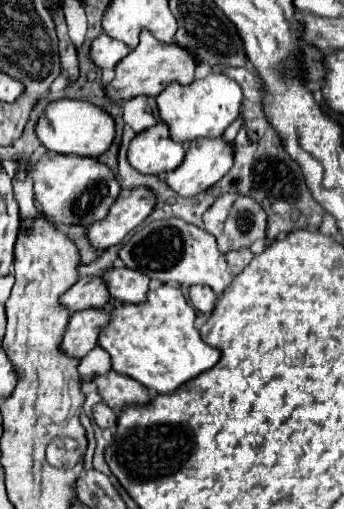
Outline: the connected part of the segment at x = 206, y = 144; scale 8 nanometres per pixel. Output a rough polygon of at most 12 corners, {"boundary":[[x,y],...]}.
{"boundary":[[222,138],[194,140],[166,174],[180,196],[214,186],[234,162]]}

